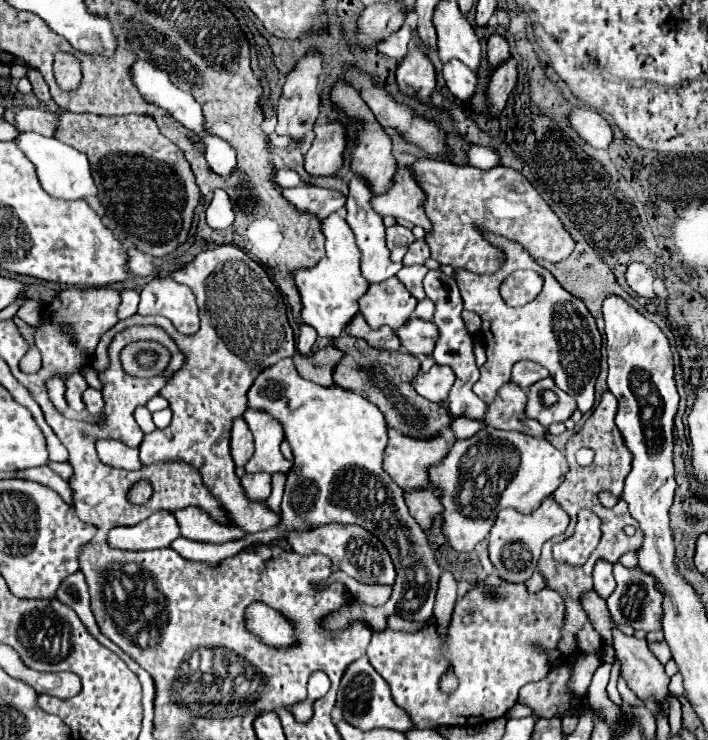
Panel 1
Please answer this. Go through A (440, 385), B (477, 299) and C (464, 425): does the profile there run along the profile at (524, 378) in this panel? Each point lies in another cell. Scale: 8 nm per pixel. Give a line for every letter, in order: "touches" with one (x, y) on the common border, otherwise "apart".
A: apart
B: touches (533, 361)
C: apart

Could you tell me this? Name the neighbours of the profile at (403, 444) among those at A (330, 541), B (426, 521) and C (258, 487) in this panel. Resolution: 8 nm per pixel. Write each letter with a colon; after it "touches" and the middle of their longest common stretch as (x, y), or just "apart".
A: apart
B: touches (419, 490)
C: apart

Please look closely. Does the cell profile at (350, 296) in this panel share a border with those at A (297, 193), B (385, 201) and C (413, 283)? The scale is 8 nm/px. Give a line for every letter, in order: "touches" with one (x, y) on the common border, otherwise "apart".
A: touches (329, 215)
B: apart
C: apart

